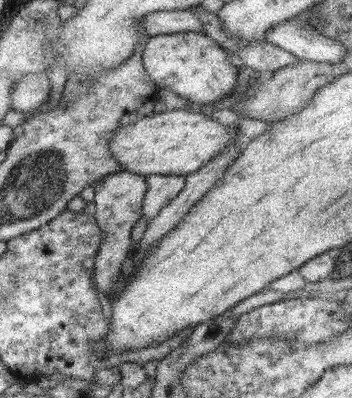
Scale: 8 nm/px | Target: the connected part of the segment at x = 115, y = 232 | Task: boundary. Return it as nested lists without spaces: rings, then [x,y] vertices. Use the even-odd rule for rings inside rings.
[[[119,171],[104,176],[93,184],[96,226],[102,232],[101,243],[94,256],[94,284],[108,298],[114,292],[114,284],[120,276],[120,266],[131,246],[131,230],[142,215],[142,201],[147,190],[145,176],[134,172]]]

